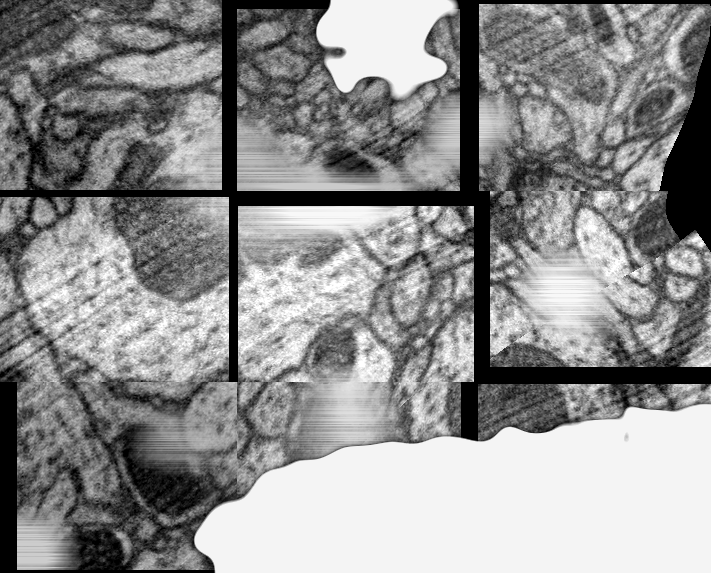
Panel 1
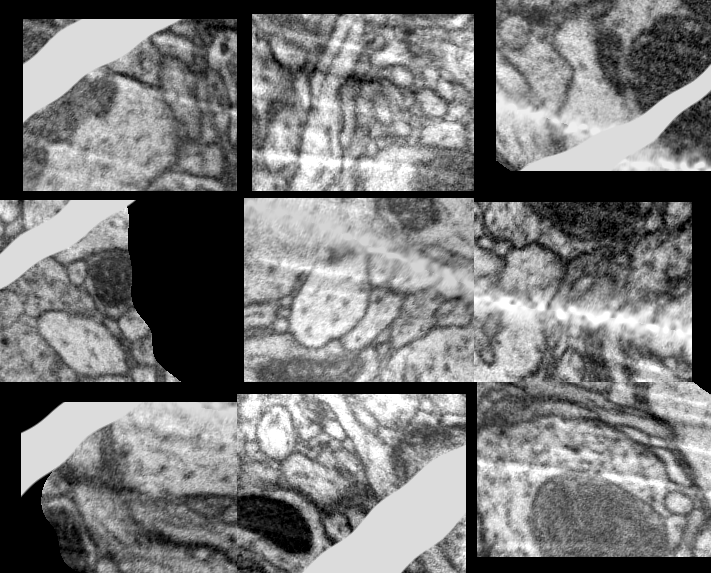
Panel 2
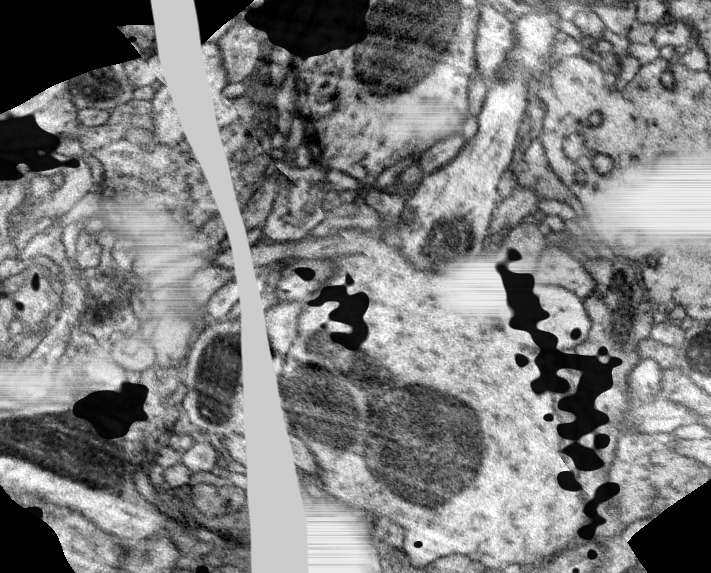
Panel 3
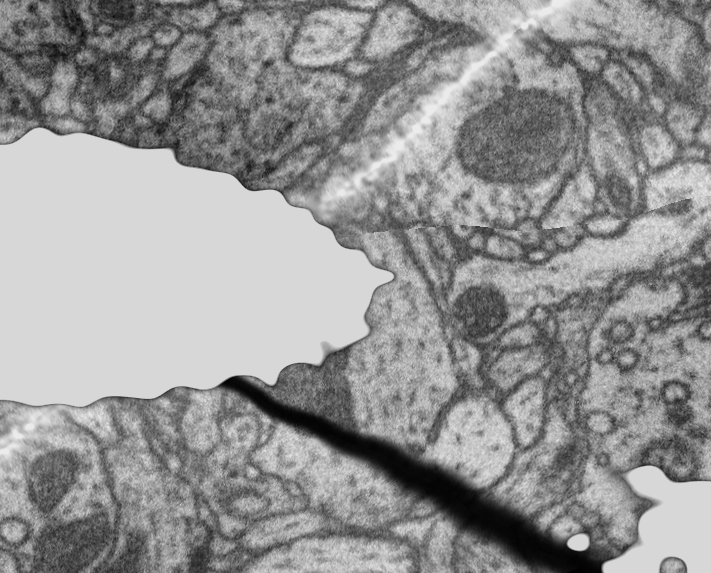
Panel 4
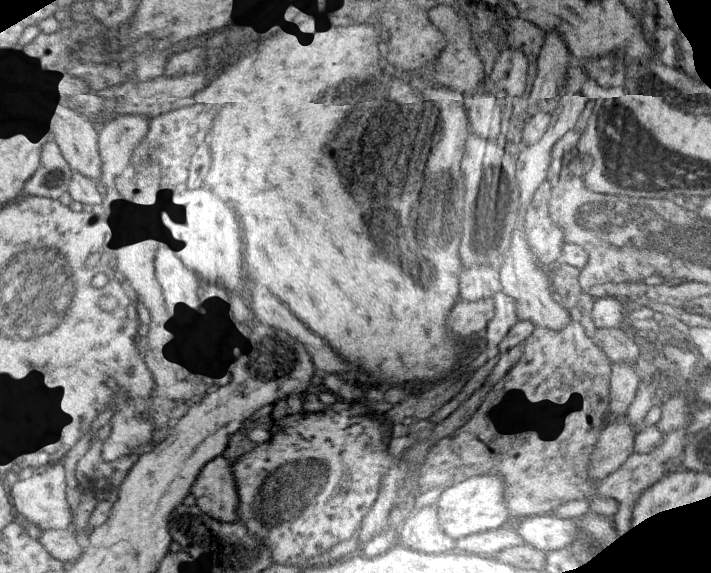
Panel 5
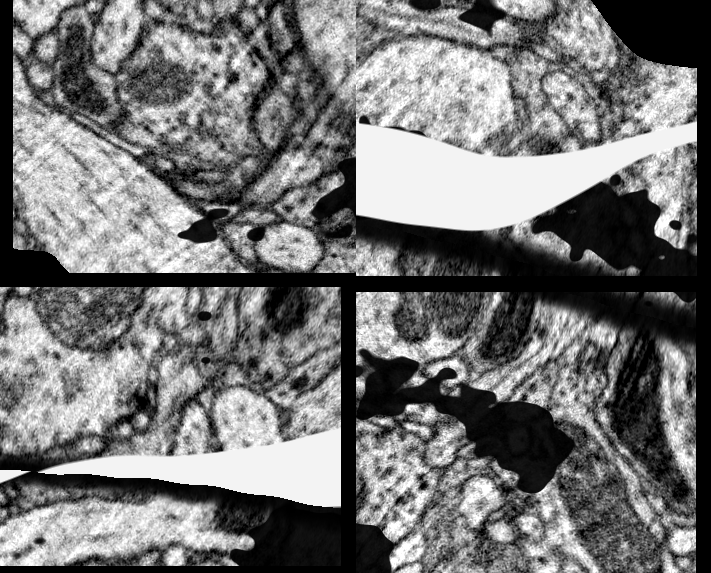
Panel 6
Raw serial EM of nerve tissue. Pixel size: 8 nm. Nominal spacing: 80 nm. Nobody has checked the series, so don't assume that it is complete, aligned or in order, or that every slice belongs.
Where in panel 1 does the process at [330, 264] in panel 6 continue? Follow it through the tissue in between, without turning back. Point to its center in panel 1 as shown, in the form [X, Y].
[549, 191]

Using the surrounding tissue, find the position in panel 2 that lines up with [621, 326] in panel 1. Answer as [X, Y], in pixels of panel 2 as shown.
[593, 400]

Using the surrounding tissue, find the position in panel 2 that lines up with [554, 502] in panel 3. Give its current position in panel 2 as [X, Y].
[178, 459]

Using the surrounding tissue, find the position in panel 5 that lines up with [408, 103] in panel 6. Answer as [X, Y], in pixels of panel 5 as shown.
[297, 119]

